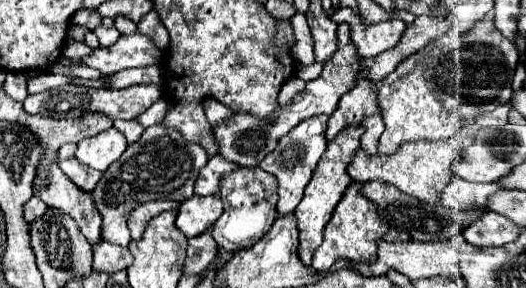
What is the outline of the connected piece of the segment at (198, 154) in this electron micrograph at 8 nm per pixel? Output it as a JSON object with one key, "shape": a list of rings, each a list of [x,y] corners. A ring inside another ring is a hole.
{"shape":[[[164,125],[148,127],[142,137],[128,145],[118,161],[114,161],[104,179],[92,191],[98,211],[102,213],[102,239],[110,243],[118,243],[126,247],[130,243],[130,229],[128,217],[130,213],[154,199],[172,199],[172,201],[186,201],[194,193],[194,183],[198,179],[200,169],[208,163],[208,155],[200,145],[186,143],[186,139],[176,129],[166,129]]]}

